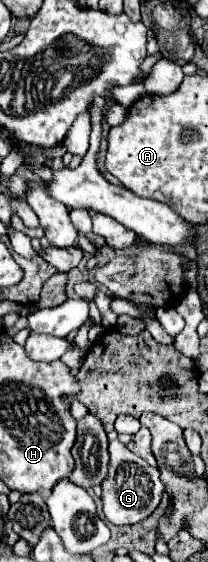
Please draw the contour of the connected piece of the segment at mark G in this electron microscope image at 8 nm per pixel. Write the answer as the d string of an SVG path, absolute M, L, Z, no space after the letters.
M121 440L109 442L109 474L103 482L103 514L115 526L137 524L145 520L161 502L161 494L165 490L163 482L159 480L159 470L151 468L143 458L133 454Z

